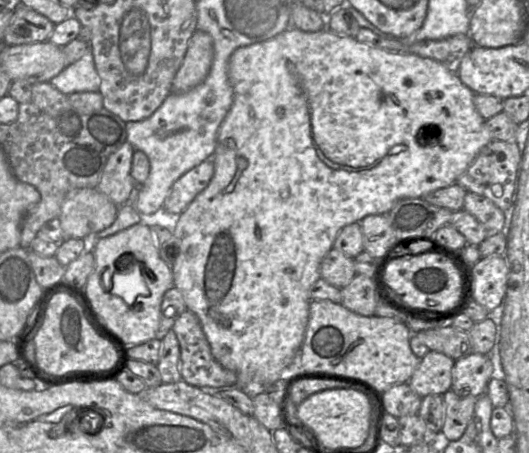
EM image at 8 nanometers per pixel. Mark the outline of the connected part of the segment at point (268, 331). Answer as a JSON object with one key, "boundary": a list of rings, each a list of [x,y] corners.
{"boundary":[[[291,26],[269,40],[240,47],[230,57],[228,74],[234,100],[217,134],[212,157],[214,174],[208,186],[174,219],[172,229],[177,256],[171,270],[173,286],[181,292],[187,311],[199,319],[214,359],[236,374],[237,387],[252,395],[265,392],[265,387],[279,379],[279,374],[299,352],[309,320],[311,287],[321,278],[321,263],[341,229],[360,223],[368,215],[388,214],[402,199],[425,199],[428,194],[456,183],[492,138],[486,120],[475,108],[474,92],[441,62],[377,48],[354,37],[338,35],[327,26],[318,32],[305,32]]]}

